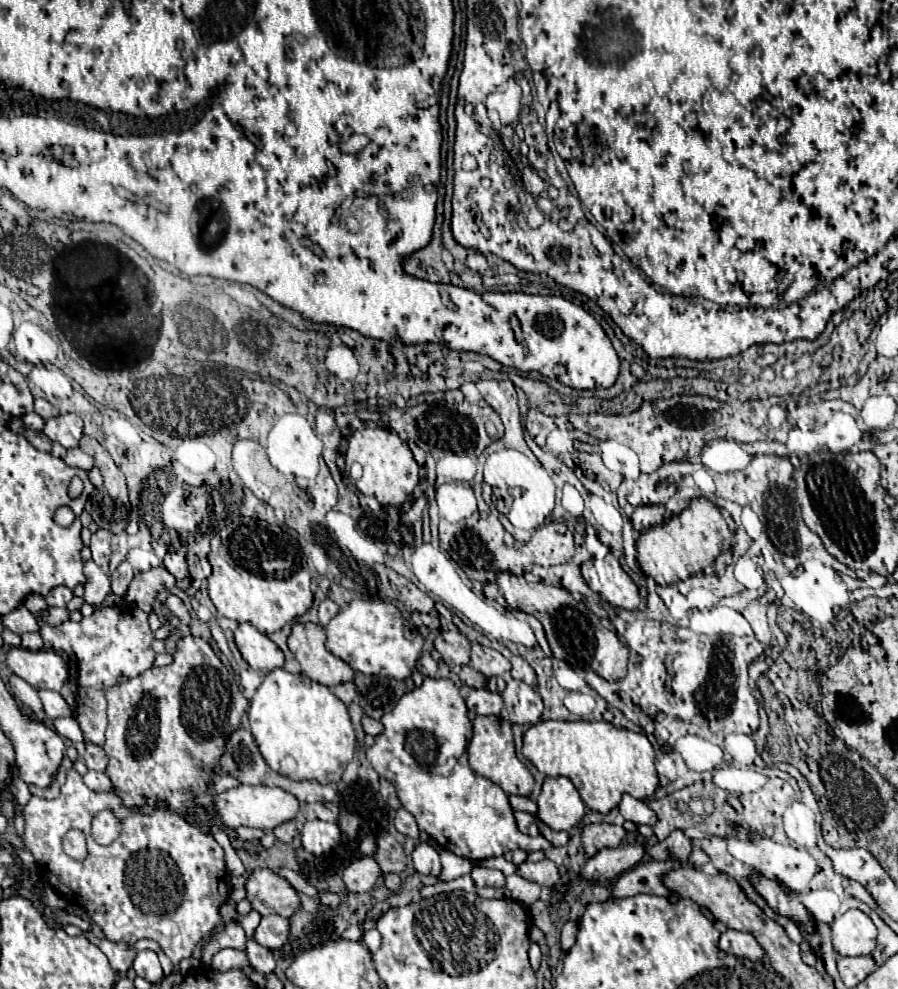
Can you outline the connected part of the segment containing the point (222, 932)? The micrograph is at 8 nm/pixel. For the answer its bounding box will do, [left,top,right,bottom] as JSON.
[202,920,246,966]

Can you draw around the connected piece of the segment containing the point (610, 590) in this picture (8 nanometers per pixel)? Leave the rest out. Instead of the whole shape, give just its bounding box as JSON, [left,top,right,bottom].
[582,554,640,610]

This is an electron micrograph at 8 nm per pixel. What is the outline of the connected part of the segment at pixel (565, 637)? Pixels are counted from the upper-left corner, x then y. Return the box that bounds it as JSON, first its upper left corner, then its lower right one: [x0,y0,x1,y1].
[496,572,626,682]

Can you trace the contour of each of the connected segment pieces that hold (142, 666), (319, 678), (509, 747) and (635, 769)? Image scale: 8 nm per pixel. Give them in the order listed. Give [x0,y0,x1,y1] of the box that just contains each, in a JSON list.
[[40,606,154,746],[288,624,354,686],[468,716,534,796],[524,720,658,814]]

